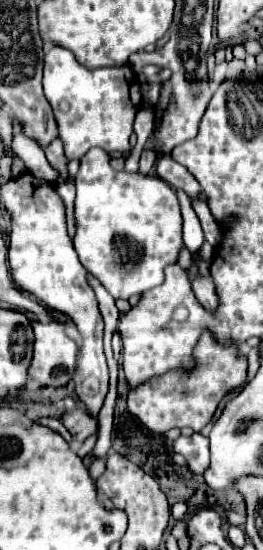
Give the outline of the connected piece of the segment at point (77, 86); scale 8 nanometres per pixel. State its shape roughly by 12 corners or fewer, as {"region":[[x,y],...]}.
{"region":[[44,57],[66,159],[128,151],[142,91],[130,65]]}

